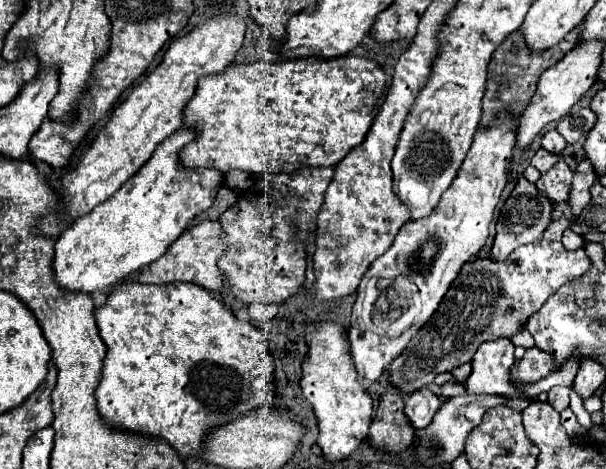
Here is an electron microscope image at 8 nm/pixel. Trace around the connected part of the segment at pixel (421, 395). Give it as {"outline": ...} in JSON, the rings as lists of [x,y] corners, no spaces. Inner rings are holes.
{"outline":[[[422,388],[404,398],[404,414],[408,416],[408,420],[412,420],[412,426],[416,430],[428,426],[438,408],[440,400],[428,388]]]}

